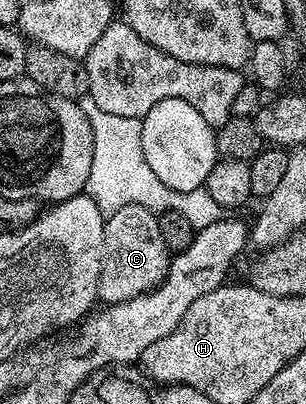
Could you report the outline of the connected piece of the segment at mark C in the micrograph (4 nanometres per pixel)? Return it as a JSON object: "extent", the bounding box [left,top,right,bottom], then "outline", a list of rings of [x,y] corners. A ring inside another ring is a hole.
{"extent":[99,205,170,304],"outline":[[[122,205],[104,224],[104,264],[99,298],[105,304],[125,303],[160,286],[168,272],[170,252],[158,233],[157,212],[142,205]]]}

